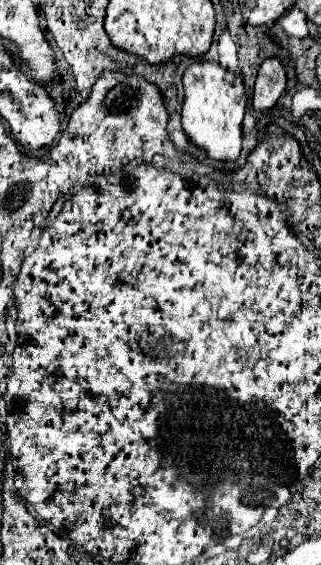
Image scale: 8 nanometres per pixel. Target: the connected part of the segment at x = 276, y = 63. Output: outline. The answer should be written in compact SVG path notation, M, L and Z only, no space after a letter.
M268 57L258 69L256 85L254 85L254 109L268 111L276 105L280 95L286 89L286 69L280 57Z

